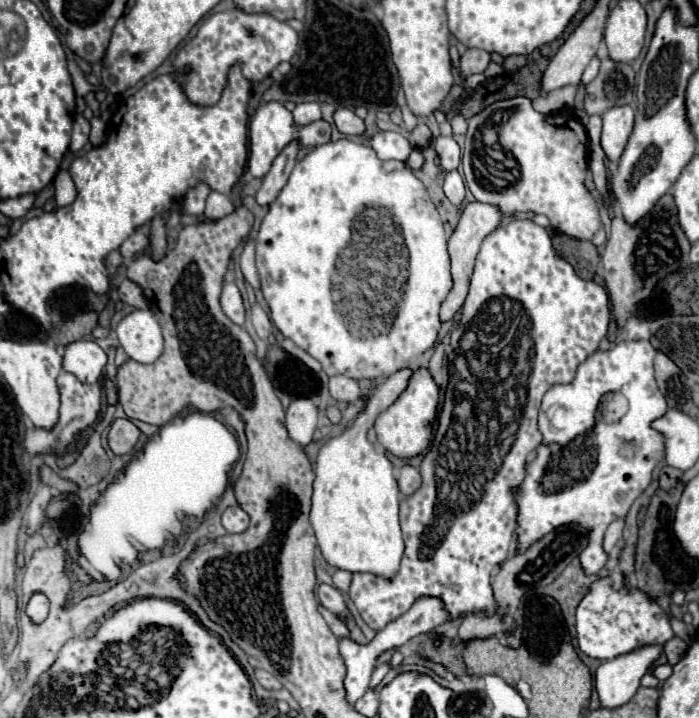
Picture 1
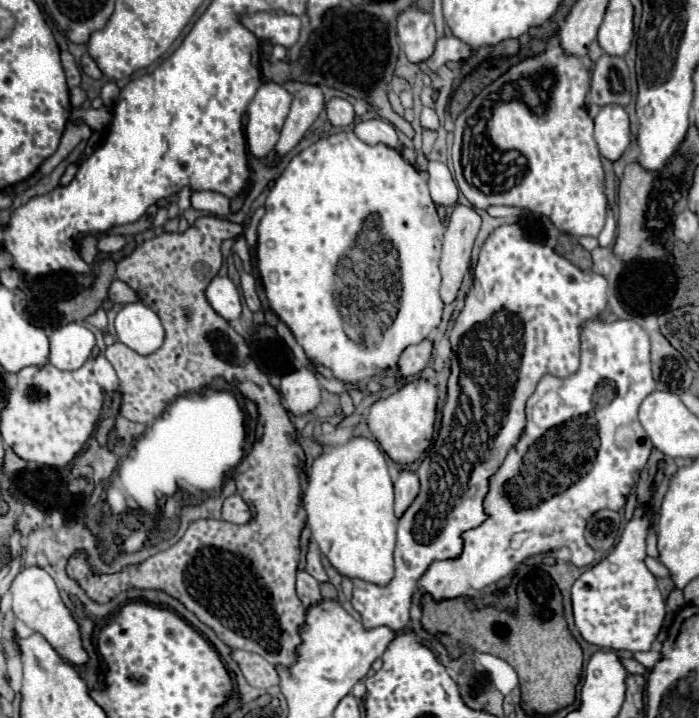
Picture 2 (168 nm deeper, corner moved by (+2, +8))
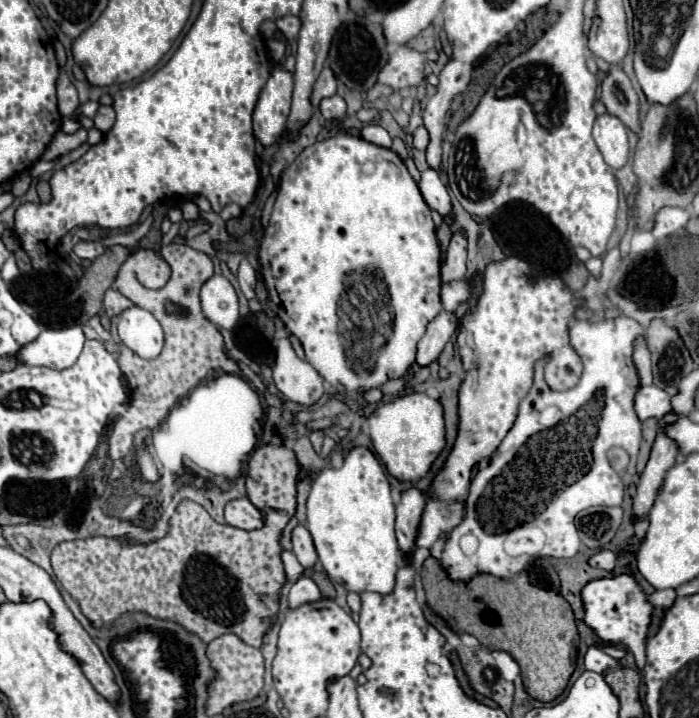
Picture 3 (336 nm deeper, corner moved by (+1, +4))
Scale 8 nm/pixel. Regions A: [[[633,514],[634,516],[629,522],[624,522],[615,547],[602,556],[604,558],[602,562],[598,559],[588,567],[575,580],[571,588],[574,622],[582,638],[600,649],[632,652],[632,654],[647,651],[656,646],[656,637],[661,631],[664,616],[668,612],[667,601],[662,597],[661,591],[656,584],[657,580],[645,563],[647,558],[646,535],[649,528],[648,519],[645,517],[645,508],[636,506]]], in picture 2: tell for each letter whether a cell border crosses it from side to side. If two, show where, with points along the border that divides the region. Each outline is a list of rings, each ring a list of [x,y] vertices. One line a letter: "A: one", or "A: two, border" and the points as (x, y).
A: one

